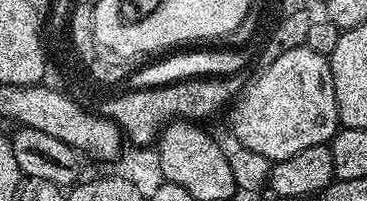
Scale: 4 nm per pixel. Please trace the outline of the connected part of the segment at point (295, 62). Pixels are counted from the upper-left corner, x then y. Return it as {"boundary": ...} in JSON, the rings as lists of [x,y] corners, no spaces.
{"boundary":[[[302,46],[287,50],[265,65],[265,72],[259,73],[250,84],[248,81],[241,95],[228,109],[229,128],[237,139],[236,143],[247,150],[255,150],[255,154],[263,154],[263,158],[270,162],[291,158],[291,154],[299,154],[299,150],[307,150],[307,146],[328,144],[339,130],[335,86],[328,59],[315,50]]]}

